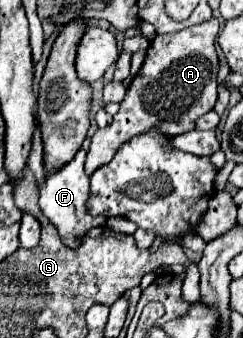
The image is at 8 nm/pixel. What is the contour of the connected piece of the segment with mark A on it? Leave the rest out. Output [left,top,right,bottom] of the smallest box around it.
[86,16,220,174]

